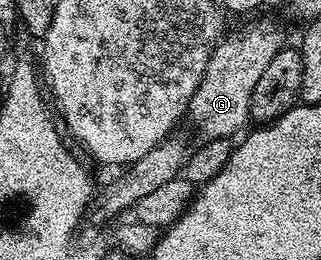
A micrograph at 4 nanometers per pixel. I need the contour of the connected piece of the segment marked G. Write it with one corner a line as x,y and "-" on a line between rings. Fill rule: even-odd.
252,25
249,29
242,29
238,33
229,32
227,36
221,40
217,45
216,50
210,55
210,63
206,67
206,71
202,75
202,83
198,83
198,91
194,91
194,95
188,104
188,112
186,114
187,120
192,120
192,125
201,133
201,138
204,139
218,139
219,137
227,137
229,139
235,138
235,133
243,127
244,124
249,124
250,121
250,95
254,95
254,86
258,84
258,79
266,71
266,66
272,62
274,55
278,55
280,49
285,48
286,41
284,41
284,33
280,29
271,29
268,25

